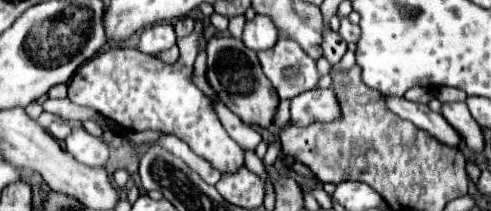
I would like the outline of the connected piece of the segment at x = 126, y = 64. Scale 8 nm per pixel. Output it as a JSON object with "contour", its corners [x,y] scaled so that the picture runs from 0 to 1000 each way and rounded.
{"contour":[[[397,95],[393,152],[365,180],[369,265],[356,303],[332,303],[275,227],[222,227],[202,246],[198,275],[185,275],[157,322],[141,398],[141,474],[198,521],[255,616],[332,616],[356,635],[377,664],[401,739],[426,758],[446,815],[479,815],[495,787],[495,711],[450,597],[430,474],[385,379],[409,180],[413,104]]]}

